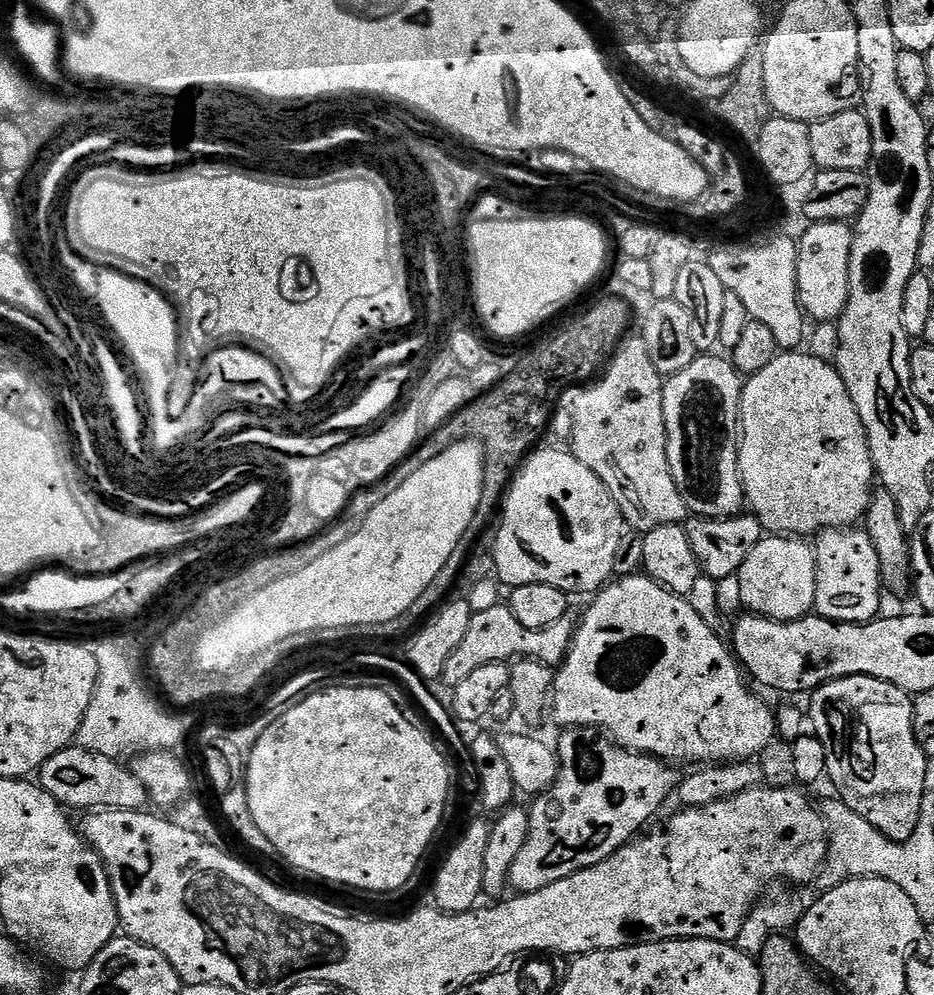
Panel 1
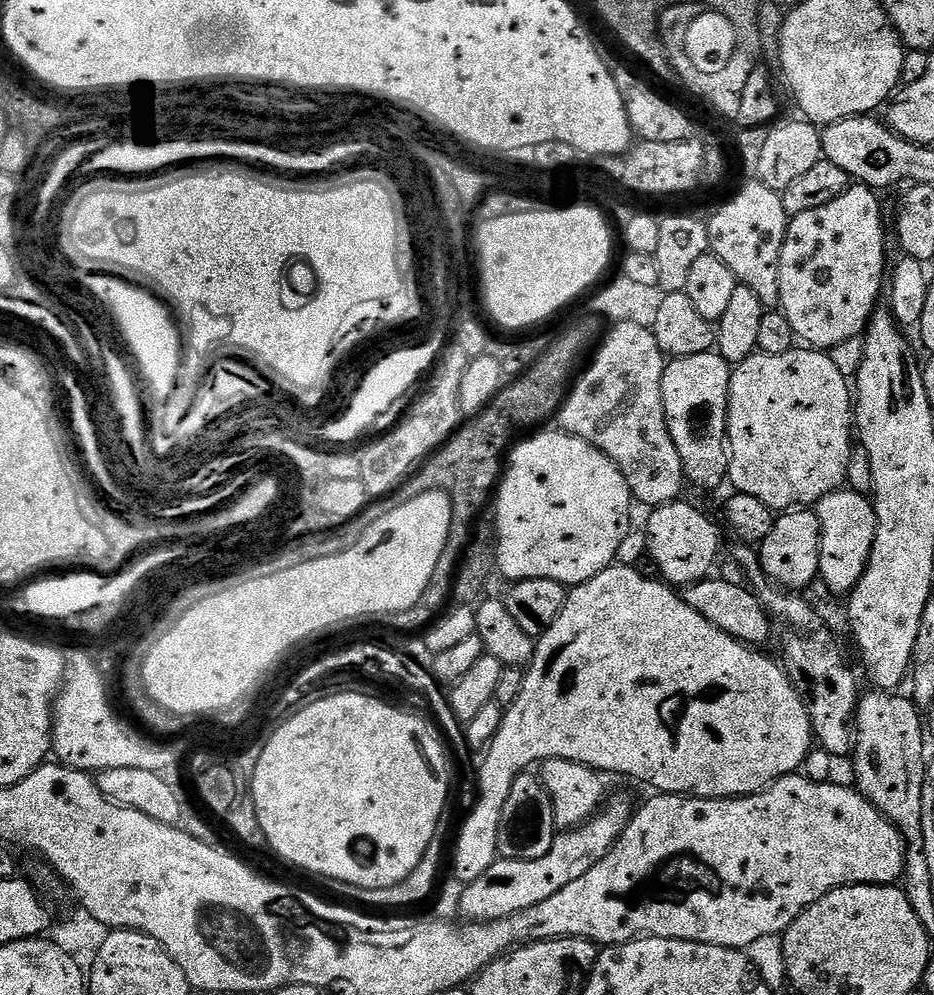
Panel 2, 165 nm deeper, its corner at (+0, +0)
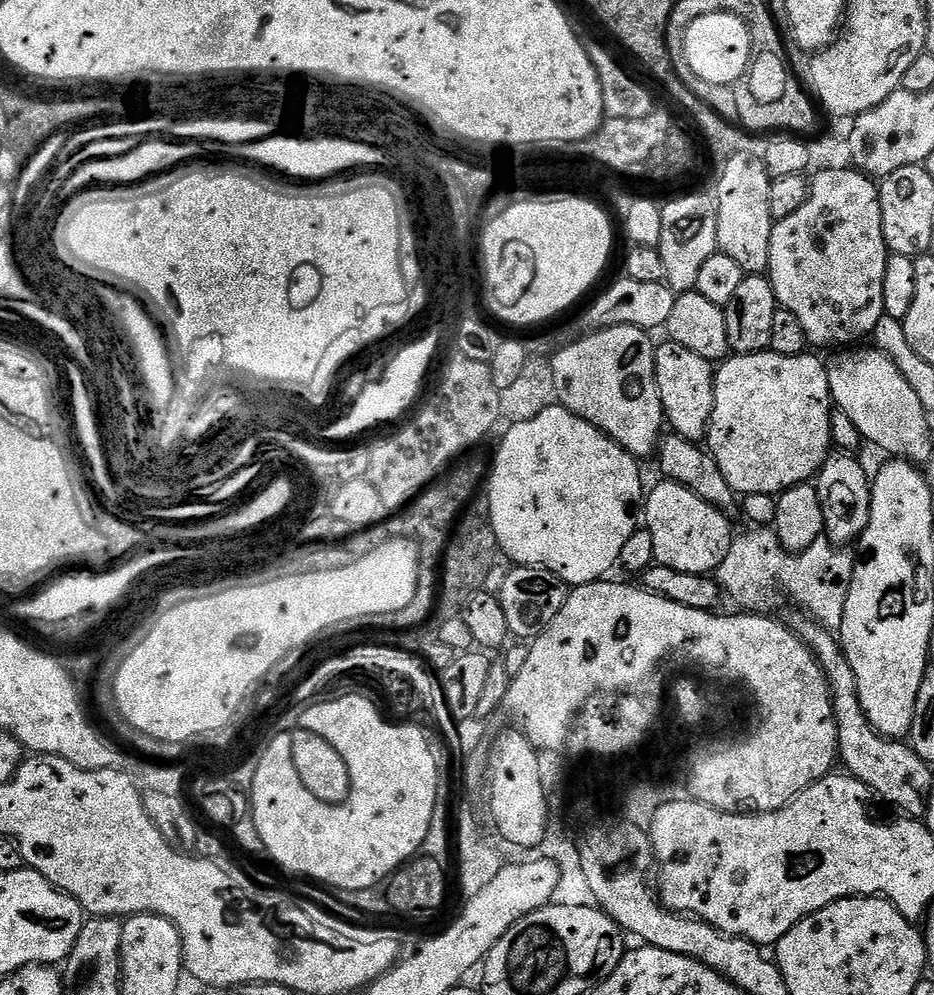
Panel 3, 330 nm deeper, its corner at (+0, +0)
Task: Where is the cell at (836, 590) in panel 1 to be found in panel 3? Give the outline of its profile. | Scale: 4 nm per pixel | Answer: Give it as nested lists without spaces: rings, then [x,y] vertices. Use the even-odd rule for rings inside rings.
[[[833,451],[814,480],[818,502],[822,502],[824,531],[827,539],[837,546],[848,546],[851,540],[852,543],[859,541],[860,535],[870,522],[872,481],[870,472],[867,472],[856,459],[855,455],[847,452]]]

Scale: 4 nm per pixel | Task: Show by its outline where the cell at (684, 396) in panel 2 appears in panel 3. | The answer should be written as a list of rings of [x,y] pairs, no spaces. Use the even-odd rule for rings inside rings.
[[[661,343],[656,350],[656,381],[667,427],[675,435],[687,440],[703,441],[707,437],[708,424],[712,421],[714,410],[716,374],[713,361],[694,354],[694,350],[686,350],[686,346]]]

